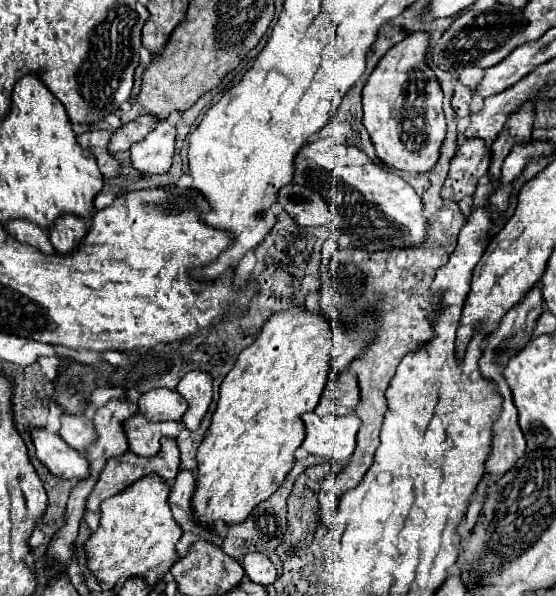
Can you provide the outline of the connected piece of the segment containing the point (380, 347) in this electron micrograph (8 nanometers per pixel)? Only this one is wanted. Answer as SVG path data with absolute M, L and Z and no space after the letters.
M444 201L444 205L428 219L428 223L430 223L428 239L418 249L390 249L390 251L368 253L356 247L348 247L348 249L334 247L330 261L326 251L328 245L322 249L320 307L330 317L332 325L352 323L358 313L374 307L376 301L382 299L378 337L374 339L374 345L370 345L370 349L362 357L358 357L358 361L350 363L350 371L356 373L360 383L360 403L358 403L356 415L362 419L362 429L358 431L358 437L356 437L358 445L350 463L340 473L326 477L326 481L322 483L318 501L320 501L320 515L326 525L336 513L342 493L356 487L362 481L368 467L372 465L374 453L378 449L382 419L388 409L384 391L390 385L398 363L402 361L406 353L414 351L422 341L428 341L432 337L428 315L436 307L436 299L428 293L428 285L434 279L436 269L446 265L450 253L456 249L456 237L460 227L464 225L464 215L458 209L458 203Z

